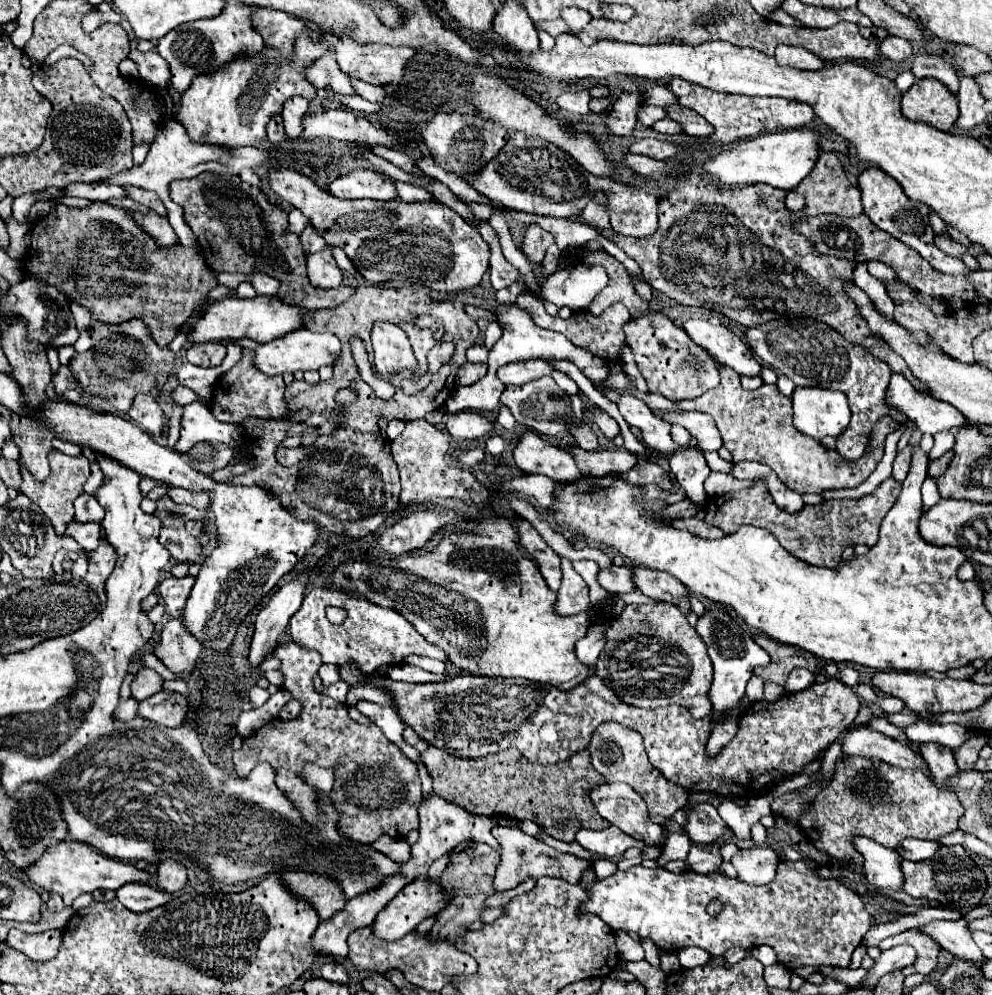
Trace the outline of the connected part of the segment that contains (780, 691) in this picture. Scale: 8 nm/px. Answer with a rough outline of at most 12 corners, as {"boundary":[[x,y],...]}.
{"boundary":[[765,683],[764,700],[774,703],[785,689],[775,683]]}

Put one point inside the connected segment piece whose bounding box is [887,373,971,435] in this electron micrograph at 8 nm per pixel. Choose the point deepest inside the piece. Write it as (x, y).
(931, 415)

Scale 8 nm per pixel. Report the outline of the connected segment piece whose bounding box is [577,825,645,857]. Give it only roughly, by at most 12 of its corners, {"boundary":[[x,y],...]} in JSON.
{"boundary":[[609,825],[603,831],[581,829],[577,843],[593,855],[621,855],[643,841]]}

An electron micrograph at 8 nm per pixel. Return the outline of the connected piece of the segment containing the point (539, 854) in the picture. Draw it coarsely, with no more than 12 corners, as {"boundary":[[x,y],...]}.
{"boundary":[[495,825],[501,843],[495,891],[525,879],[577,883],[589,861],[559,853],[515,827]]}

